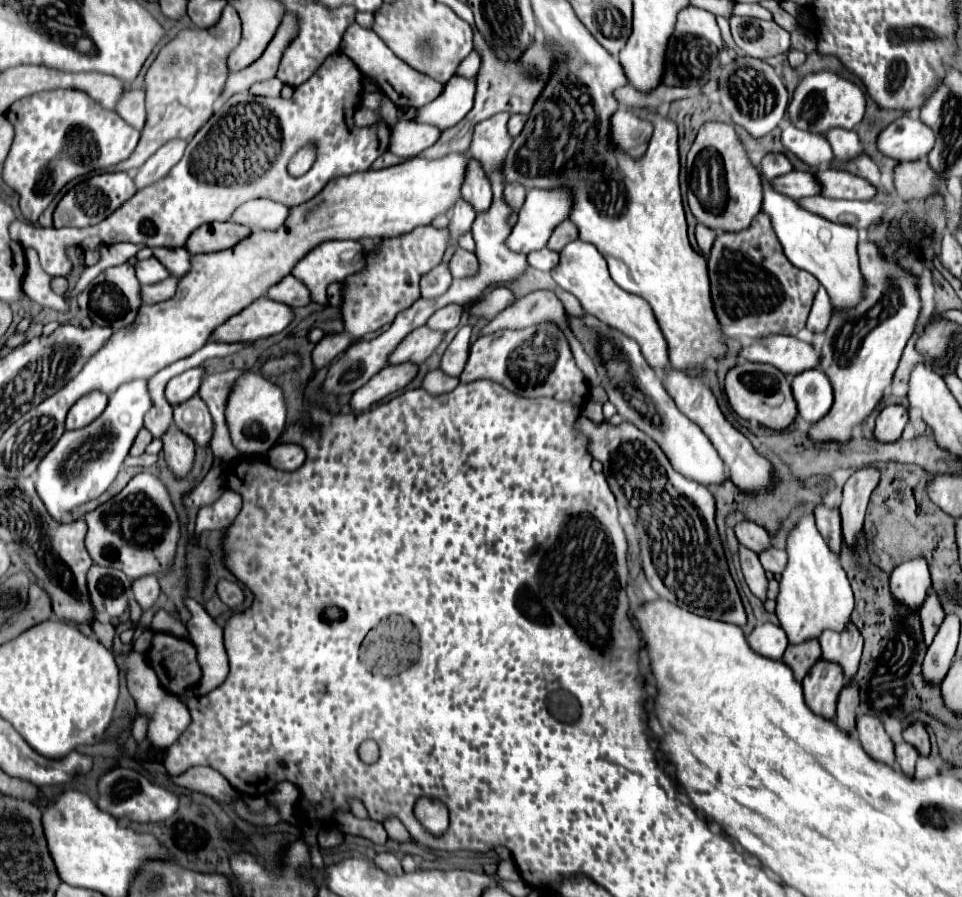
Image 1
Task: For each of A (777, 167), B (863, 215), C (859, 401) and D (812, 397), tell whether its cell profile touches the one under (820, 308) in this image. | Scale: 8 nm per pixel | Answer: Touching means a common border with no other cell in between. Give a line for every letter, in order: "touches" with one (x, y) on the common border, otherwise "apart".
A: apart
B: apart
C: touches (829, 321)
D: apart

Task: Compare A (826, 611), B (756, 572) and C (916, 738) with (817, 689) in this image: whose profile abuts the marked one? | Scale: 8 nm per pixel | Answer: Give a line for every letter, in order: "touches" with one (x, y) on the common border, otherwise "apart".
A: apart
B: apart
C: apart

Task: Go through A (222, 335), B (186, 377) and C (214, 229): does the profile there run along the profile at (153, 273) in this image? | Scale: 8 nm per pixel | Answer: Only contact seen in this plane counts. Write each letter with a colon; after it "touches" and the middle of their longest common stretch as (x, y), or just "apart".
A: apart
B: apart
C: apart

